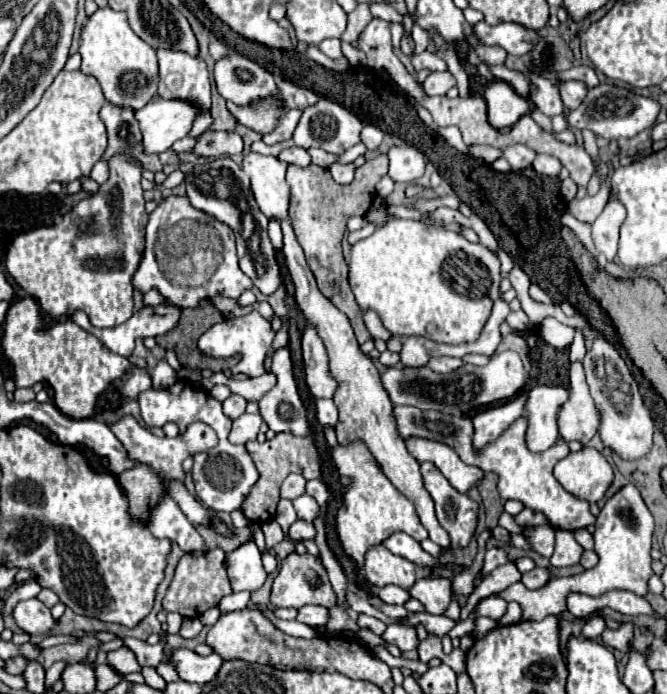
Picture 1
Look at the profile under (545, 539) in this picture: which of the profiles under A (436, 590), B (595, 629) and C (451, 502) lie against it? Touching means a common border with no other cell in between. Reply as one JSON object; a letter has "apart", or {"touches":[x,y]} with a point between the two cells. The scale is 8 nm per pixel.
{"A":"apart","B":"apart","C":"apart"}

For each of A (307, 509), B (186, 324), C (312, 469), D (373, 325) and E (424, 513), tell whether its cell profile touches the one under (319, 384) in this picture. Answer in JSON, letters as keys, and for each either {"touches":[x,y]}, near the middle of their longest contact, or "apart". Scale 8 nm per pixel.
{"A":"apart","B":"apart","C":"apart","D":"apart","E":{"touches":[327,356]}}

